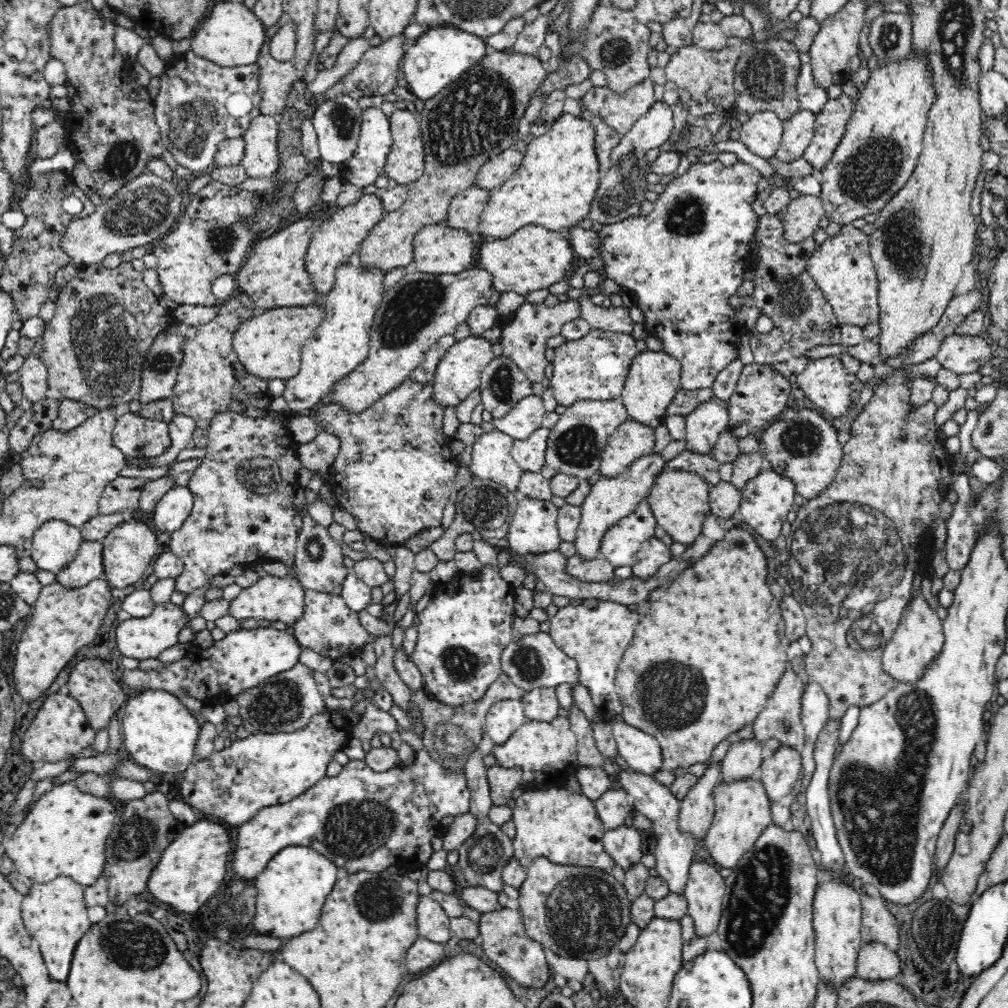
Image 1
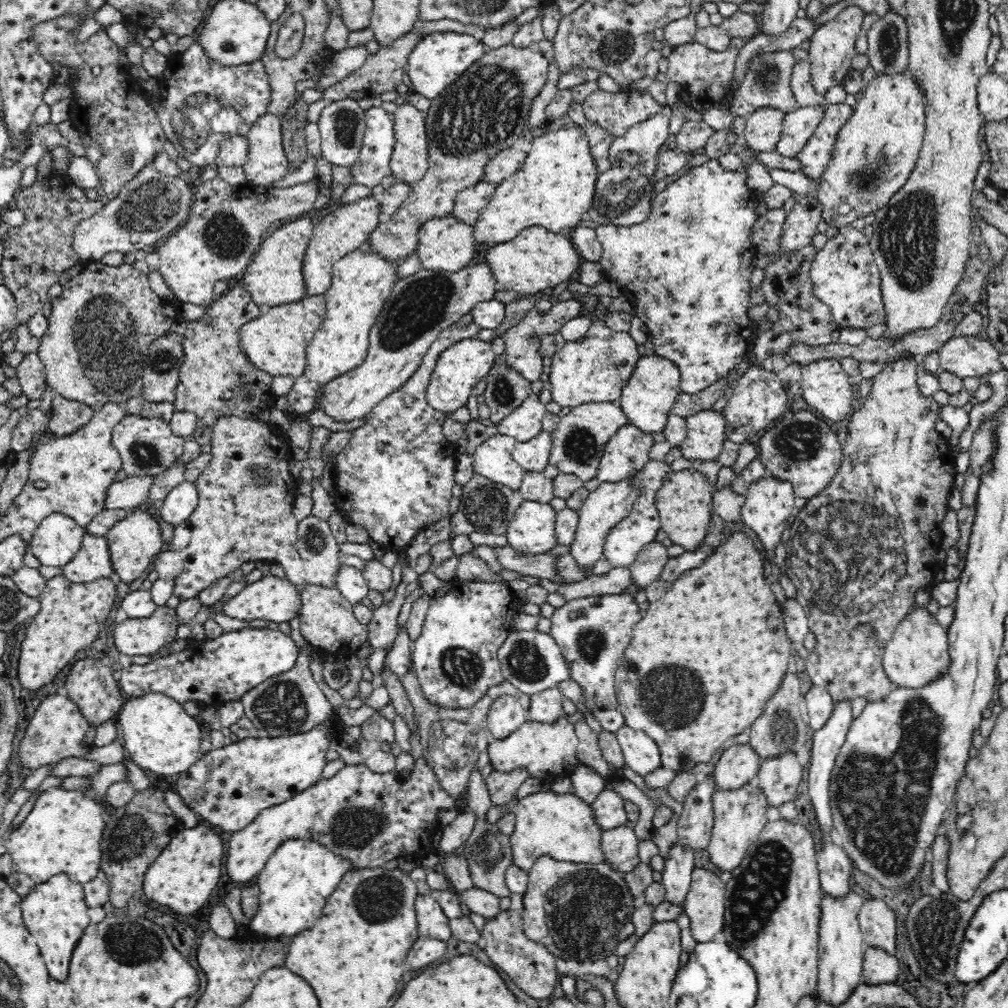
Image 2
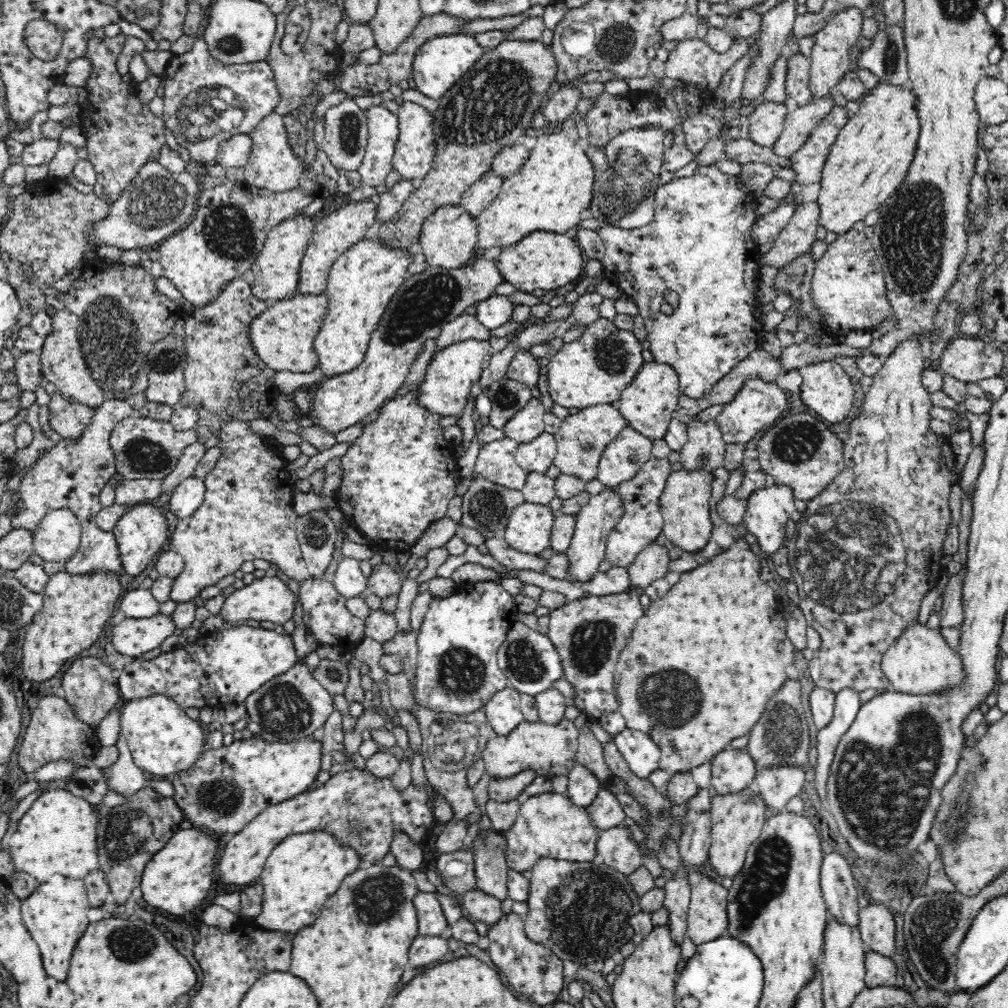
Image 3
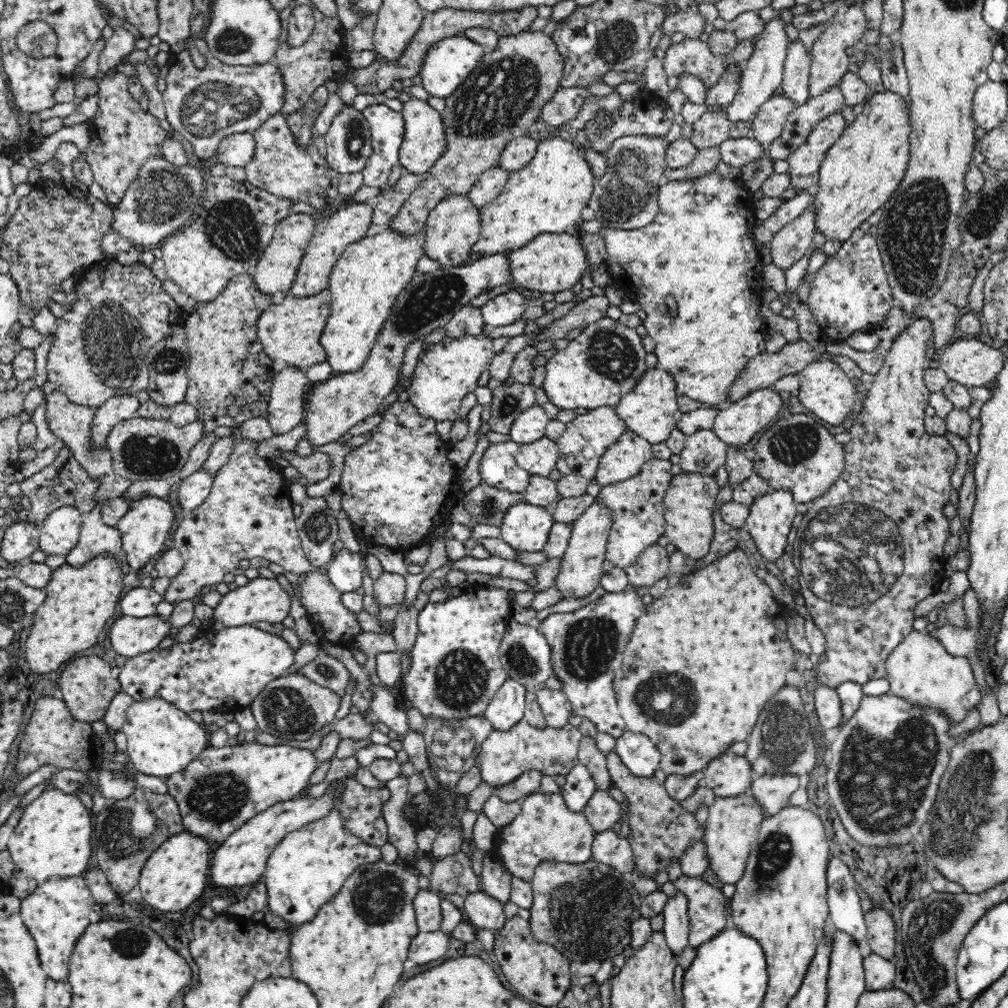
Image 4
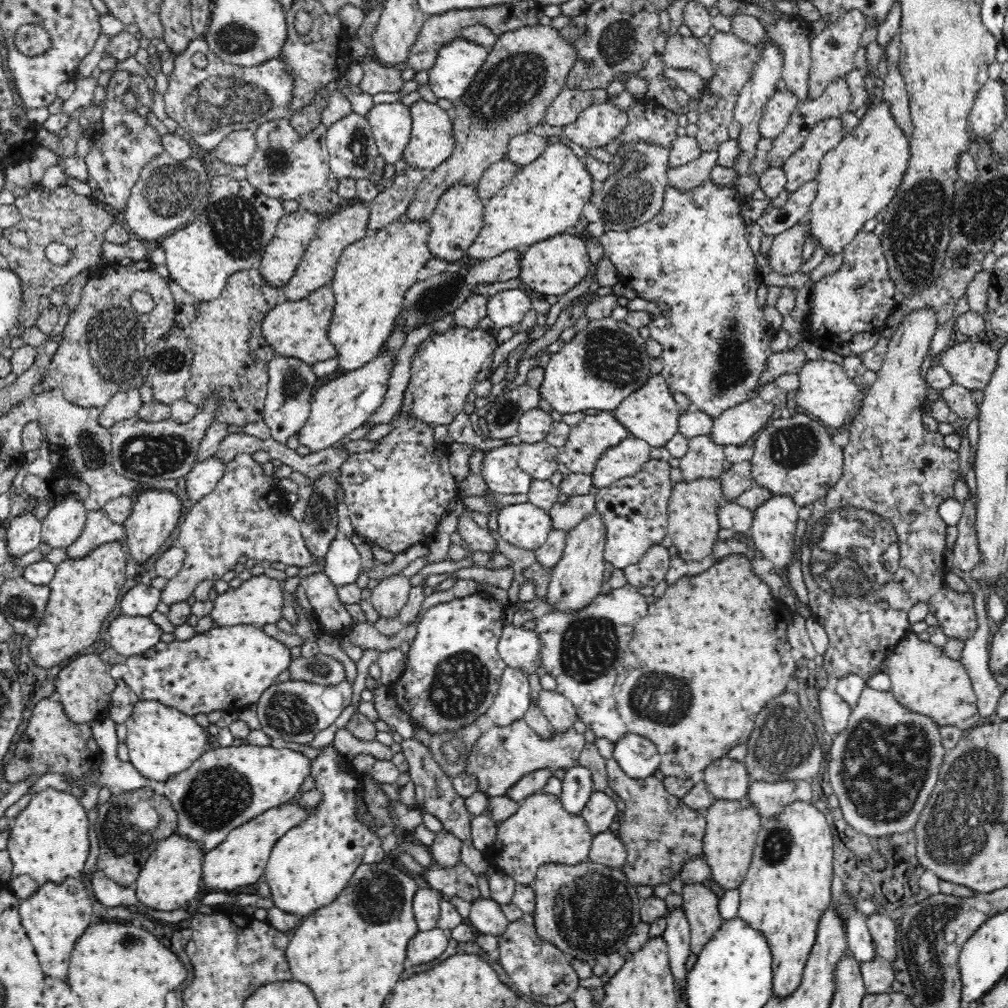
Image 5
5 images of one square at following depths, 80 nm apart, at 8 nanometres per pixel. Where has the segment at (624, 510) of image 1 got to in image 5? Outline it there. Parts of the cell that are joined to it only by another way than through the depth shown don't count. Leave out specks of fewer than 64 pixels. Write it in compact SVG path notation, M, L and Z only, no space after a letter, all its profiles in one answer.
M594 510L567 534L566 546L560 561L554 566L548 586L548 604L558 611L575 611L585 608L600 595L604 580L606 525L601 514Z

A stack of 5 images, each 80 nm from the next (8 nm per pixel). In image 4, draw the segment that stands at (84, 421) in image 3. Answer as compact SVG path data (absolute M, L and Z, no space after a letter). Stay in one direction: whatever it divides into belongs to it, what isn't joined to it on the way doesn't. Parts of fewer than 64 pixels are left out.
M55 390L45 396L46 418L50 430L54 436L62 438L74 458L89 472L92 478L99 481L96 494L97 501L104 498L118 498L124 494L124 490L130 486L130 480L119 478L112 464L112 457L108 446L105 449L96 449L90 443L90 426L94 420L95 409L73 403L64 393Z

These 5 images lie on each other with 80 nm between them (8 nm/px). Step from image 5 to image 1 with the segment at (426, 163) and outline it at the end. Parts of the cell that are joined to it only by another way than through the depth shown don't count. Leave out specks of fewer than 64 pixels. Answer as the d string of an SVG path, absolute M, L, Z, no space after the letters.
M396 110L390 117L392 146L386 158L385 175L391 184L408 185L419 180L424 170L424 143L416 113Z

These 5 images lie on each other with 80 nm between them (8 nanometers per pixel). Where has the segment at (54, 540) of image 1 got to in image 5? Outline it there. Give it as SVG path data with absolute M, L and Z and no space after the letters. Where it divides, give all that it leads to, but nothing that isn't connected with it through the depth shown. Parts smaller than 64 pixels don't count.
M64 499L42 519L42 543L53 549L68 549L81 536L87 508L78 499Z

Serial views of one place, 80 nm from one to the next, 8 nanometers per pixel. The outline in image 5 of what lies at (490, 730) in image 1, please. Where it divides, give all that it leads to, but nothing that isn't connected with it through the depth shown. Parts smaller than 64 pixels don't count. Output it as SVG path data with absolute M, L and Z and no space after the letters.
M506 668L490 708L485 714L496 726L523 719L530 706L531 686L523 671Z

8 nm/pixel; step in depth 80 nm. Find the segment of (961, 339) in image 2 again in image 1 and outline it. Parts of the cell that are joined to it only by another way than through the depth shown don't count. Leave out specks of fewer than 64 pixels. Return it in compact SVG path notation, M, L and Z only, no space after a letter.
M953 333L941 342L935 357L942 367L956 374L976 372L992 357L990 343L980 335L958 335Z

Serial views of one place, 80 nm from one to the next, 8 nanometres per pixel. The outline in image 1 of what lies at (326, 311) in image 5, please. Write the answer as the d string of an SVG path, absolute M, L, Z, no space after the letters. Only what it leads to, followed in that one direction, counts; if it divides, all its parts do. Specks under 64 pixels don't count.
M314 303L305 307L282 307L267 309L258 316L251 316L241 325L234 334L232 347L236 357L250 375L270 381L275 378L285 381L292 378L300 370L300 356L305 343L314 335L324 320L324 307L322 304Z

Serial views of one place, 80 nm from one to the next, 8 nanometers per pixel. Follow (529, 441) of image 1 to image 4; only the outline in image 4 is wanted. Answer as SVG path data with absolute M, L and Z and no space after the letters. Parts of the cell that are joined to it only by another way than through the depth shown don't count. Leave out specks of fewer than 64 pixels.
M544 435L530 444L519 445L516 462L526 471L548 476L556 467L558 447L554 440Z

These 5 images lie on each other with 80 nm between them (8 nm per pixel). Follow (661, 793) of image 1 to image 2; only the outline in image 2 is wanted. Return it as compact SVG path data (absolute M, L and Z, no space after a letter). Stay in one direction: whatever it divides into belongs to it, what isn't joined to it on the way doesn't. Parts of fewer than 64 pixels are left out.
M676 840L668 846L666 856L662 858L664 868L661 871L661 883L665 886L666 898L674 904L684 904L695 868L694 850Z

